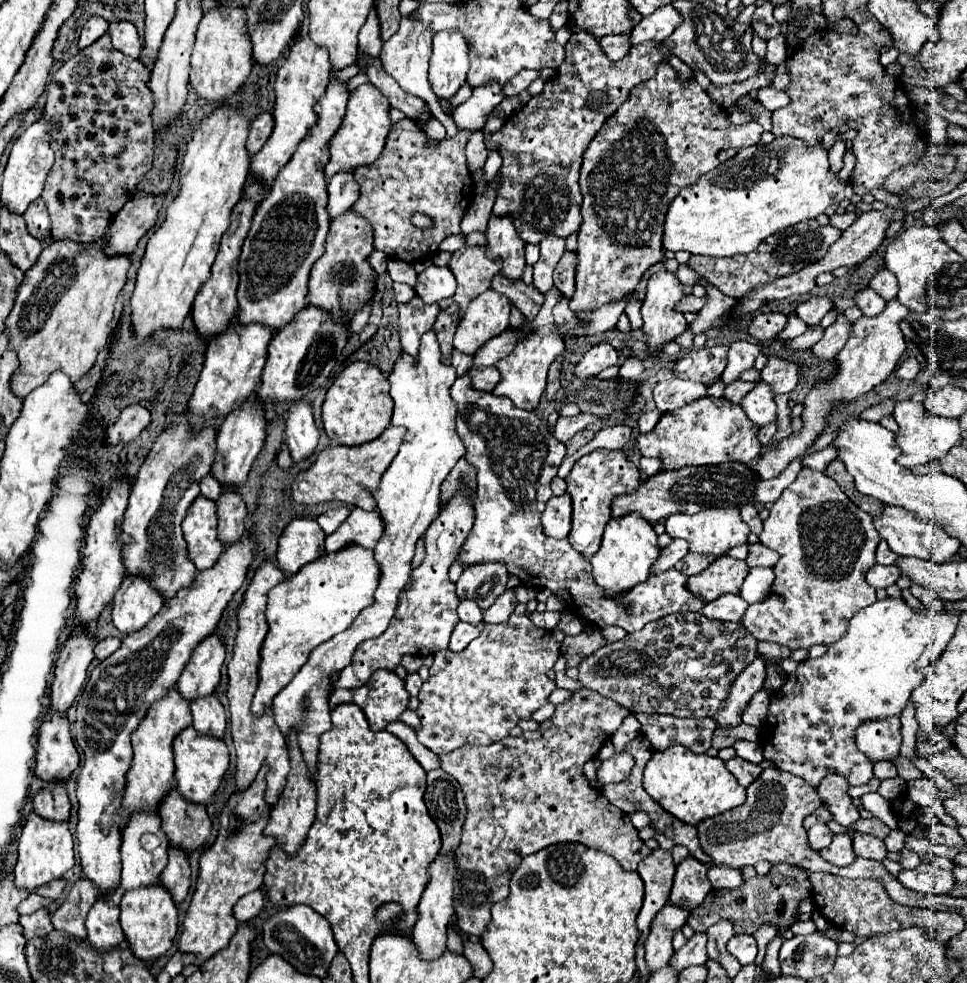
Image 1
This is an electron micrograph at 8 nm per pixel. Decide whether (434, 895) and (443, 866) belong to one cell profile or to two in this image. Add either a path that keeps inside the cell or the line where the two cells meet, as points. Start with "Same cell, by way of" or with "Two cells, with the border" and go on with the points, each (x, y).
Same cell, by way of (440, 881)

